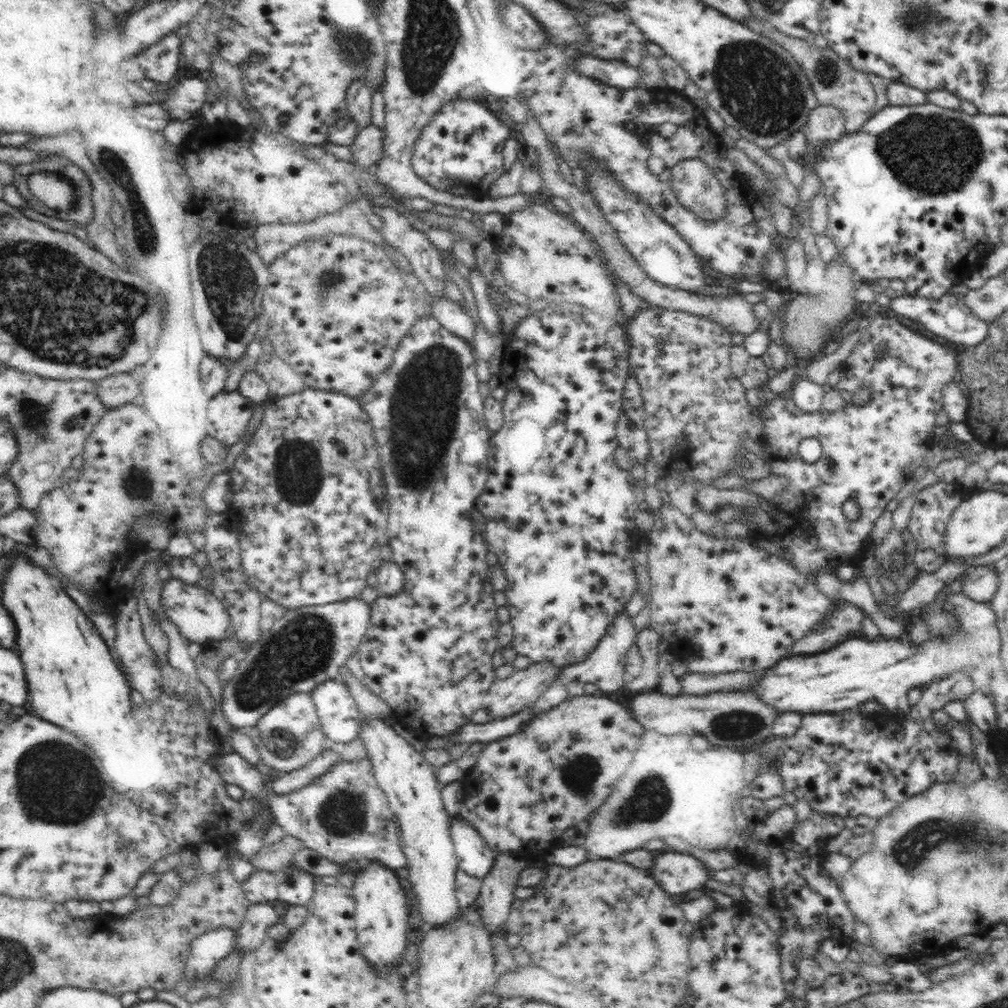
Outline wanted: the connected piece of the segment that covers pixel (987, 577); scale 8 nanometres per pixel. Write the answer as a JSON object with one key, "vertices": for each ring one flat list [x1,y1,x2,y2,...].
{"vertices":[[976,566,962,581,961,593,976,602,990,602,998,585,999,580,992,566]]}

